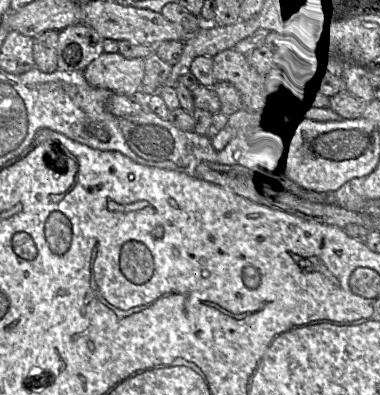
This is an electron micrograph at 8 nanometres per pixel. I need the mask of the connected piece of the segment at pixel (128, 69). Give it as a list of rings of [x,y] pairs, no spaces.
[[[103,52],[83,71],[87,82],[98,88],[132,96],[140,92],[145,70],[144,58],[127,58],[119,52]]]

